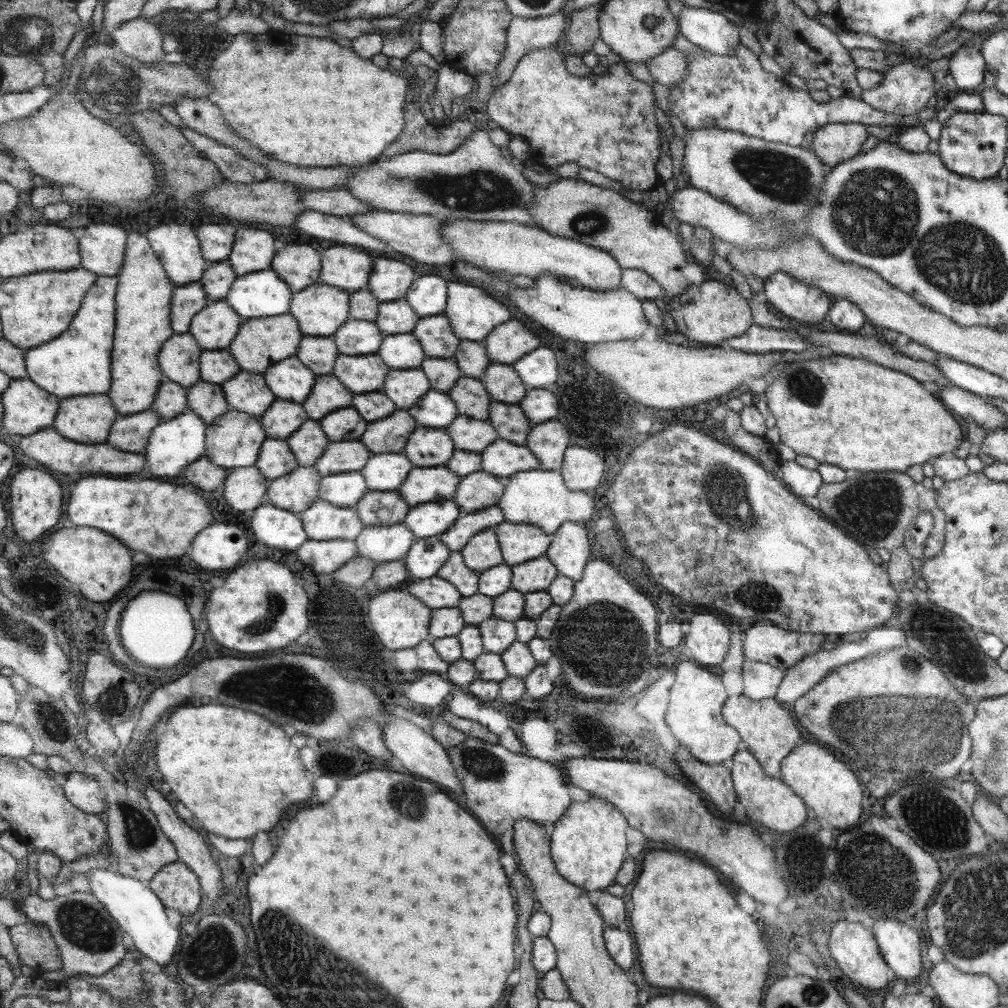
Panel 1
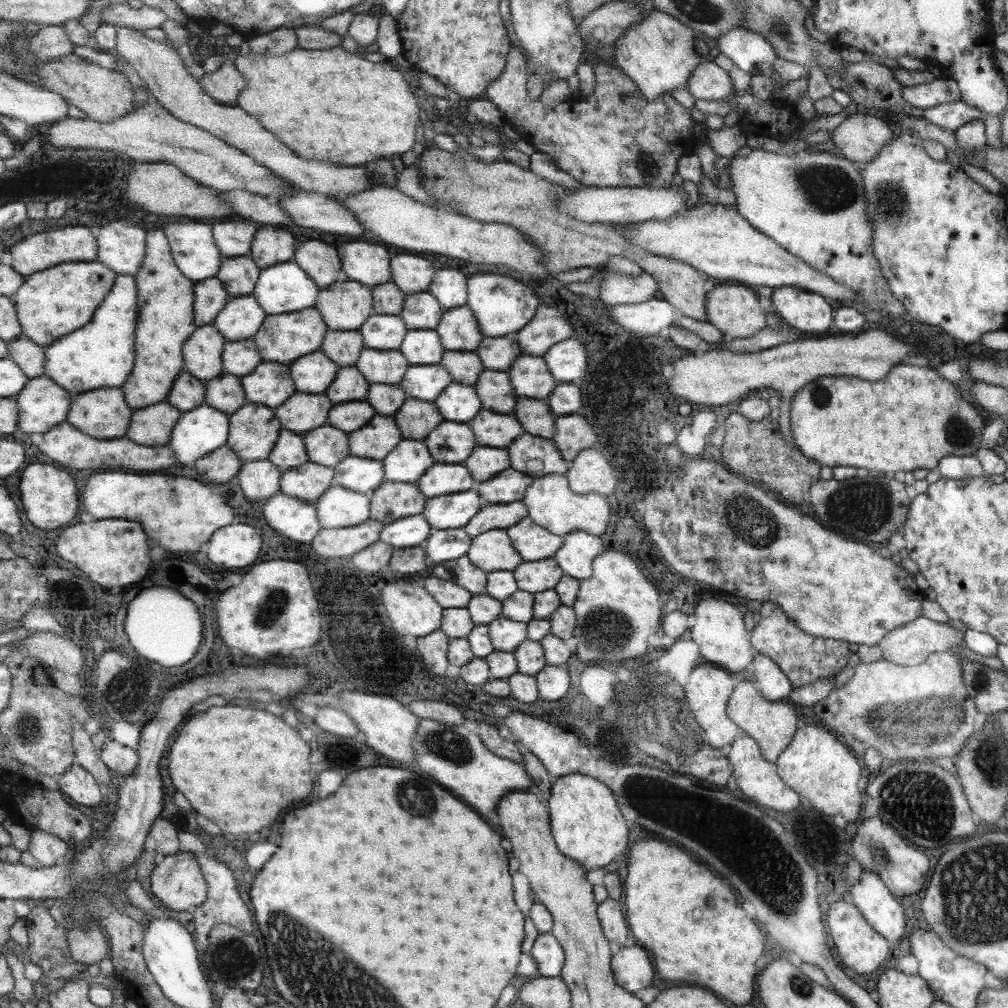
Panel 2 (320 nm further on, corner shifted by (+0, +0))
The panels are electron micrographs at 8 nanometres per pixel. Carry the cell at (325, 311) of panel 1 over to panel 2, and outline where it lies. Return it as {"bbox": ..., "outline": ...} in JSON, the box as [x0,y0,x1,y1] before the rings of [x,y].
{"bbox":[315,279,374,331],"outline":[[[342,279],[336,285],[321,289],[315,308],[323,313],[330,329],[359,331],[374,312],[372,288]]]}

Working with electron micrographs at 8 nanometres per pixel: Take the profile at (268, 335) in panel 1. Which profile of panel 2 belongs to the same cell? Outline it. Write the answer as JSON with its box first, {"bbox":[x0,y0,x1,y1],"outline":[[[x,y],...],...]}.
{"bbox":[254,307,329,365],"outline":[[[313,307],[296,313],[268,315],[254,339],[265,361],[291,365],[298,358],[321,349],[329,329],[323,313]]]}

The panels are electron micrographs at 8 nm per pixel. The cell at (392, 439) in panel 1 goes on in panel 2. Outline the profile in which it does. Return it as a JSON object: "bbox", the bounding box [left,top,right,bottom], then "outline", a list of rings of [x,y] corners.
{"bbox":[392,397,443,441],"outline":[[[407,397],[392,415],[404,439],[421,441],[443,421],[434,401],[425,402]]]}

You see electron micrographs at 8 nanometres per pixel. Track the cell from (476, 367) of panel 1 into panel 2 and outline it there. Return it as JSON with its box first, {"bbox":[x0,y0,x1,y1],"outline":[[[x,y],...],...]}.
{"bbox":[475,335,521,373],"outline":[[[510,335],[483,337],[475,354],[480,358],[482,368],[507,373],[521,352],[517,341]]]}

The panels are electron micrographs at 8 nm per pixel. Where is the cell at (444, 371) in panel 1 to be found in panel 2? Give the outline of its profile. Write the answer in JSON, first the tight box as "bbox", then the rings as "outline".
{"bbox":[439,350,483,387],"outline":[[[446,350],[439,364],[452,375],[453,383],[471,387],[477,382],[483,369],[480,358],[474,351]]]}

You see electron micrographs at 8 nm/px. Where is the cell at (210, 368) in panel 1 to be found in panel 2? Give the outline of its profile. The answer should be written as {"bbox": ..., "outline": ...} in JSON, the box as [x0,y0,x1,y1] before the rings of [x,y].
{"bbox":[224,340,265,377],"outline":[[[256,340],[228,341],[224,348],[225,372],[244,377],[251,374],[265,360]]]}

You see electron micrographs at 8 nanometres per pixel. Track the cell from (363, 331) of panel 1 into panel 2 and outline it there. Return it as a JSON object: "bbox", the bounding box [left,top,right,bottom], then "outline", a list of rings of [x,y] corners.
{"bbox":[359,312,408,350],"outline":[[[373,312],[359,332],[364,336],[365,346],[370,349],[399,350],[408,327],[399,315]]]}

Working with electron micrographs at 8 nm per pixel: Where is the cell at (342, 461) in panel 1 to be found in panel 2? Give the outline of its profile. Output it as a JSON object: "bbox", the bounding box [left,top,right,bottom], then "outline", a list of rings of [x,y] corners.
{"bbox":[350,414,403,461],"outline":[[[375,414],[367,426],[350,433],[350,449],[355,456],[382,461],[403,439],[392,416]]]}

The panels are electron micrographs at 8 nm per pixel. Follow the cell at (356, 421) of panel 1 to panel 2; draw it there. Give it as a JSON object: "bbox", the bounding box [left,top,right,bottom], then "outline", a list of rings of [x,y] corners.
{"bbox":[328,400,376,433],"outline":[[[367,400],[344,402],[334,404],[328,423],[345,432],[352,433],[367,426],[375,414],[376,411],[372,409]]]}

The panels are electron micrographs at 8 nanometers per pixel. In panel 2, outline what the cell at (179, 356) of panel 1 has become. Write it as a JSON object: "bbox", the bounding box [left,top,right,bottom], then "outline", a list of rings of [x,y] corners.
{"bbox":[184,325,225,382],"outline":[[[203,325],[193,333],[184,346],[184,370],[208,382],[225,372],[225,335],[215,325]]]}

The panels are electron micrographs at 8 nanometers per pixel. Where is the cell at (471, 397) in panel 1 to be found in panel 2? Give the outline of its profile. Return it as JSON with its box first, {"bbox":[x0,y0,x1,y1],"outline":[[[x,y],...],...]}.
{"bbox":[473,368,517,415],"outline":[[[483,368],[473,386],[485,410],[506,415],[514,412],[517,396],[508,373]]]}

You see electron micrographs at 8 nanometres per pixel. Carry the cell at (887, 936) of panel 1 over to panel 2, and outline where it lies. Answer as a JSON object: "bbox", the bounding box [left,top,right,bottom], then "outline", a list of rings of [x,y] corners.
{"bbox":[847,871,905,947],"outline":[[[861,871],[850,886],[847,899],[856,906],[864,919],[877,931],[889,939],[889,946],[895,947],[903,934],[905,916],[899,902],[874,872]]]}

